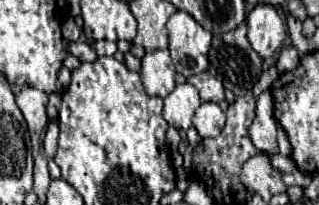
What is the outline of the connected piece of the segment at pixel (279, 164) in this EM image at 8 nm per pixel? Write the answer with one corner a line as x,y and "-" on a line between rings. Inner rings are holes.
269,155
269,161
275,169
279,169
281,173
291,173
295,169
295,163
289,157
281,157
281,155

